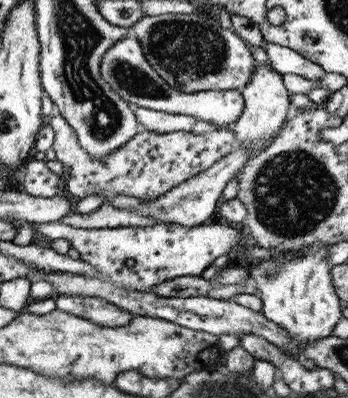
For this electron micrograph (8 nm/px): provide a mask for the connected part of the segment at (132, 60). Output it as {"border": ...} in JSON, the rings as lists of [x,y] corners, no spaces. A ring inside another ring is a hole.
{"border":[[[131,34],[110,45],[106,54],[102,56],[99,74],[106,84],[124,102],[131,107],[140,106],[148,110],[162,113],[183,114],[194,117],[202,122],[210,122],[218,130],[228,129],[236,123],[237,116],[243,109],[243,96],[240,89],[232,90],[201,90],[200,92],[182,92],[177,87],[170,86],[146,63],[140,44]]]}

